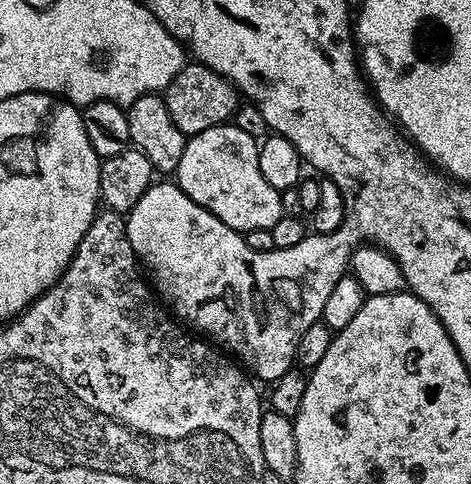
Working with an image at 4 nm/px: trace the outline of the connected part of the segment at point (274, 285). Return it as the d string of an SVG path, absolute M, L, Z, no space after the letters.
M174 181L153 182L146 193L142 193L138 205L127 212L126 222L128 240L137 260L150 279L152 274L151 282L159 298L171 308L175 318L189 328L197 327L192 328L197 332L205 331L200 333L235 356L257 380L265 379L268 385L293 370L302 333L306 333L310 325L321 322L326 297L330 297L334 285L338 285L340 278L346 274L354 250L354 242L341 229L333 235L305 234L304 239L298 241L298 245L290 245L290 249L278 247L274 251L255 251L246 245L241 232L230 229L230 225L218 221L214 213L190 201L190 197L186 197L184 190Z

